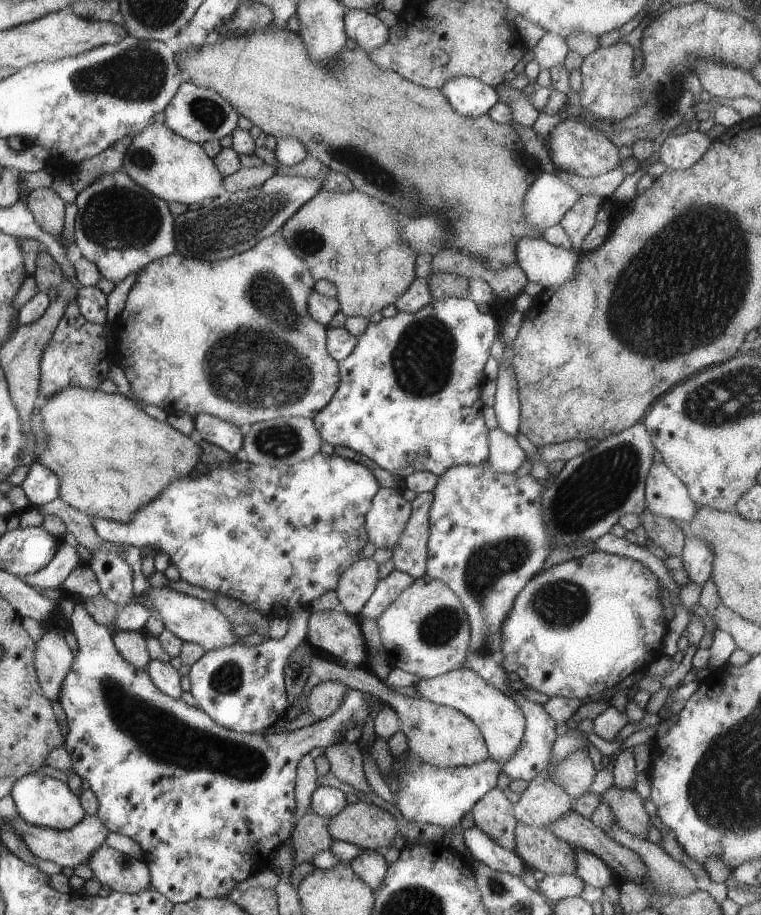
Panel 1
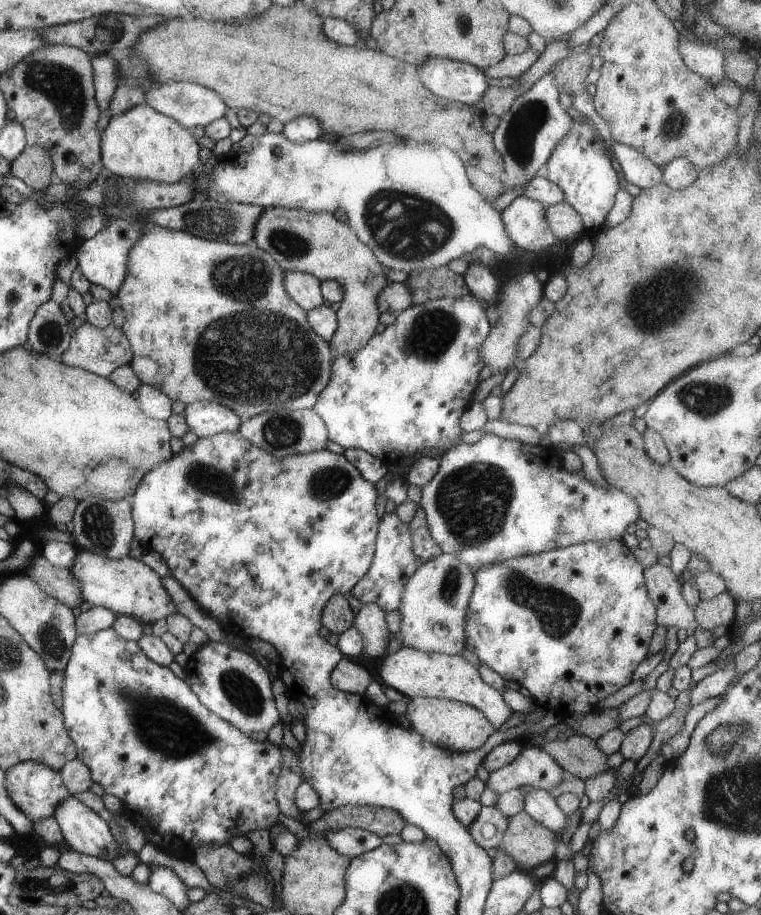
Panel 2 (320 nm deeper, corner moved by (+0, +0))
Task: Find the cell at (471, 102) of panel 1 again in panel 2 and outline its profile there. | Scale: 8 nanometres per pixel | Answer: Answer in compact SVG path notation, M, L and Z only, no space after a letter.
M428 57L417 64L425 87L443 99L472 106L486 92L488 77L473 64L442 57Z

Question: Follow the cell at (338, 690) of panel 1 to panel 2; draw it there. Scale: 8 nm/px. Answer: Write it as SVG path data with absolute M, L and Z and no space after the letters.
M347 657L340 659L332 670L330 678L331 683L341 691L359 695L365 694L372 680L370 673L362 664L353 662Z

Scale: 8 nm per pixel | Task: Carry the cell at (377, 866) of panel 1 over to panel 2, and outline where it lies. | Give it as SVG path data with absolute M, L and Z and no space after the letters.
M352 827L328 831L324 836L334 850L352 859L378 848L383 843L382 837L376 836L370 831Z

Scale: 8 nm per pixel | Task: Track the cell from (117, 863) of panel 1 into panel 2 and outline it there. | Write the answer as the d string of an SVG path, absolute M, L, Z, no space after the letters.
M74 794L57 805L54 818L60 826L67 848L111 861L120 849L110 827L92 808Z

